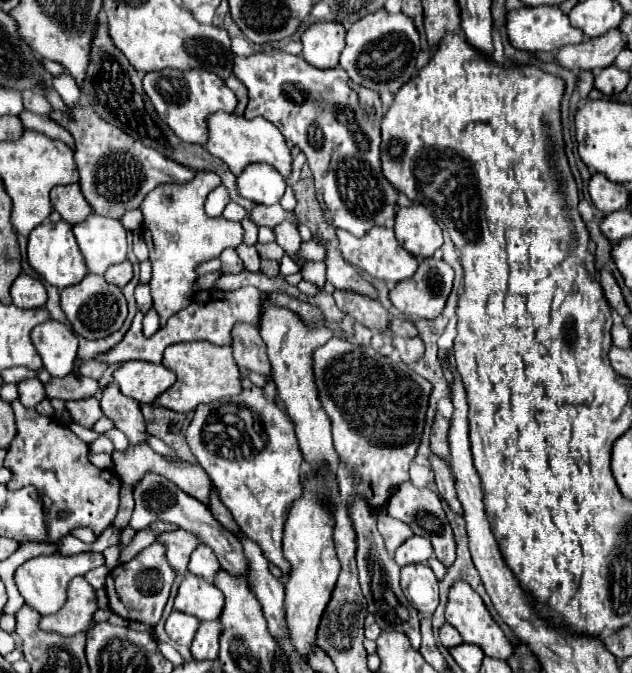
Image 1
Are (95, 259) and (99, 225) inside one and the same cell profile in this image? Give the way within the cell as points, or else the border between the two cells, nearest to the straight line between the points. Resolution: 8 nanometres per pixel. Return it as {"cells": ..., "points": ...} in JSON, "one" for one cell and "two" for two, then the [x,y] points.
{"cells":"one","points":[[98,242]]}

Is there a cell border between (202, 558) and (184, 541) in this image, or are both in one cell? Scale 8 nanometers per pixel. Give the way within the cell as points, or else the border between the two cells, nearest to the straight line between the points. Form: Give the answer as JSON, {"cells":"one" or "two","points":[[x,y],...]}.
{"cells":"two","points":[[188,572],[187,565],[191,553],[195,551],[196,546],[201,543]]}

